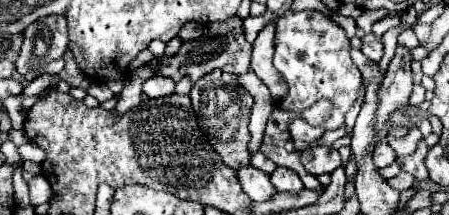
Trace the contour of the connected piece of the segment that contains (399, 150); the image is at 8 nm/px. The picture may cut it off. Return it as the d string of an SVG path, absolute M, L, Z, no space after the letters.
M417 128L411 129L403 138L389 137L388 144L395 151L397 157L411 155L417 148L422 134Z

